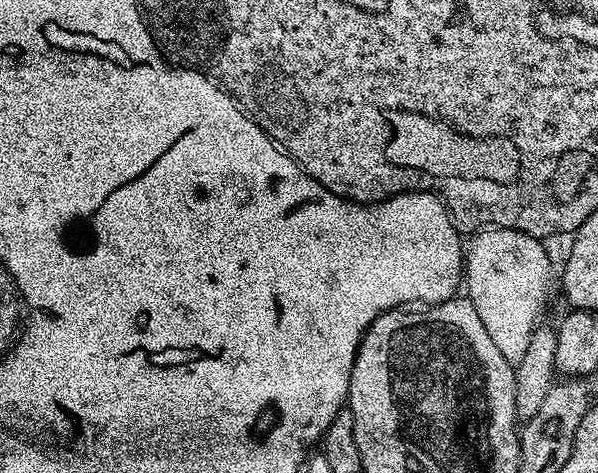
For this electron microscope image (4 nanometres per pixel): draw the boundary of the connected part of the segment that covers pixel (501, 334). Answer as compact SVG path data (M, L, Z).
M484 228L474 235L475 238L465 246L465 297L473 304L473 308L477 308L477 316L481 316L481 324L485 324L485 332L489 332L489 337L493 339L493 344L497 344L501 356L505 356L505 360L509 360L513 364L521 360L521 356L525 356L525 351L529 348L529 340L533 337L537 327L540 325L539 317L543 314L543 309L547 306L547 293L551 290L551 258L547 255L547 250L540 239L529 236L520 230L501 230L498 228Z

